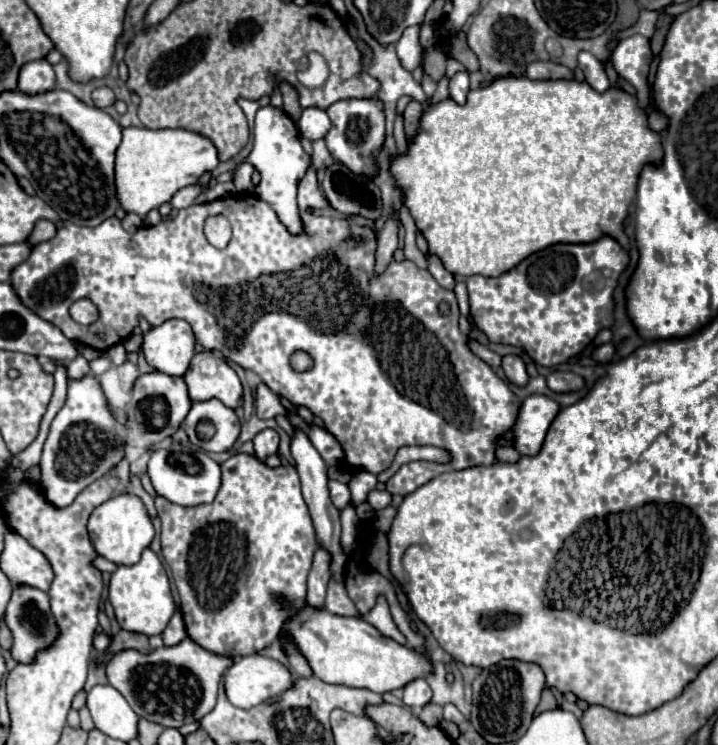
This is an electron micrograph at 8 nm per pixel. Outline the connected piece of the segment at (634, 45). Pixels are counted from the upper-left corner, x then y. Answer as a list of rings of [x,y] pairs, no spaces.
[[[638,33],[622,39],[612,53],[612,63],[618,75],[634,83],[636,91],[642,95],[648,93],[648,71],[652,59],[654,55],[650,49],[650,39]]]

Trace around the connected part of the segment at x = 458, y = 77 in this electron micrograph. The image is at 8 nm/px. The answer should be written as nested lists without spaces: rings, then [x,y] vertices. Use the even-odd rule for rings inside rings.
[[[462,71],[462,73],[456,73],[452,79],[450,79],[450,99],[456,101],[458,105],[464,105],[466,103],[466,95],[470,91],[470,81],[468,81],[468,73]]]

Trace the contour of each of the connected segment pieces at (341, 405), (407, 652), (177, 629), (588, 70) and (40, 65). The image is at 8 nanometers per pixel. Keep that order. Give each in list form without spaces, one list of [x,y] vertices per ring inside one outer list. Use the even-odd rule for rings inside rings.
[[[308,169],[308,173],[304,175],[304,179],[298,185],[298,209],[300,209],[300,219],[304,221],[304,233],[300,233],[300,235],[288,233],[288,229],[276,217],[276,211],[266,201],[260,201],[256,195],[250,195],[250,193],[244,193],[244,197],[238,193],[238,195],[232,195],[232,197],[226,197],[226,199],[216,199],[216,201],[192,205],[188,209],[178,211],[174,219],[166,219],[166,221],[158,223],[156,227],[142,227],[136,233],[124,231],[124,227],[122,227],[118,217],[110,217],[108,221],[100,223],[98,227],[80,227],[80,225],[74,225],[74,223],[66,221],[50,241],[44,241],[44,243],[36,245],[32,249],[28,261],[24,265],[16,267],[12,271],[10,279],[12,279],[12,285],[14,285],[16,293],[18,293],[18,297],[36,315],[40,315],[42,319],[48,319],[50,323],[54,323],[66,337],[78,339],[80,343],[84,343],[88,347],[102,349],[102,351],[106,351],[108,347],[112,347],[118,341],[122,343],[132,333],[132,329],[138,325],[138,317],[140,315],[144,315],[148,319],[148,323],[154,325],[154,327],[162,325],[168,319],[184,319],[184,321],[188,321],[192,325],[192,329],[194,329],[196,341],[204,349],[208,349],[208,351],[214,351],[214,349],[222,351],[224,357],[228,357],[230,361],[238,363],[244,369],[254,371],[274,393],[282,395],[284,399],[288,399],[296,407],[298,405],[308,407],[314,417],[320,417],[326,423],[326,429],[336,437],[336,441],[344,449],[344,459],[346,459],[344,467],[362,469],[362,471],[368,471],[368,473],[382,473],[382,471],[386,471],[392,465],[392,459],[394,459],[396,451],[400,447],[404,447],[404,445],[434,445],[434,447],[446,449],[450,453],[450,461],[448,463],[416,461],[416,463],[402,465],[396,471],[396,475],[390,477],[390,481],[388,481],[388,491],[392,495],[408,495],[408,493],[416,491],[418,487],[422,487],[424,483],[428,483],[430,479],[434,479],[434,477],[438,477],[440,473],[446,473],[446,471],[460,471],[460,469],[474,467],[474,465],[492,465],[496,461],[496,457],[494,457],[496,447],[506,443],[502,439],[502,435],[516,421],[520,399],[510,391],[508,383],[504,379],[500,379],[492,371],[492,367],[488,363],[484,363],[480,357],[476,357],[470,351],[468,337],[460,331],[460,325],[458,325],[460,311],[458,311],[458,303],[456,303],[454,291],[448,291],[448,289],[440,287],[438,281],[430,275],[428,269],[420,269],[416,263],[412,263],[408,259],[404,259],[404,261],[390,261],[386,271],[382,275],[376,275],[374,273],[374,263],[376,263],[376,257],[374,257],[374,253],[376,253],[376,235],[374,235],[374,231],[370,227],[360,227],[360,225],[352,223],[350,217],[346,217],[346,215],[344,217],[314,217],[312,213],[308,213],[310,207],[318,207],[318,209],[328,209],[330,207],[328,199],[324,197],[324,193],[318,187],[318,179],[316,179],[316,171],[314,169]],[[210,215],[224,215],[224,217],[228,217],[228,221],[232,225],[232,239],[230,239],[226,249],[212,247],[208,243],[208,239],[204,237],[202,225],[204,225],[206,217],[210,217]],[[84,297],[88,297],[96,305],[98,315],[100,315],[88,327],[78,325],[68,315],[70,305],[74,301],[78,301],[78,299],[84,299]],[[440,301],[448,301],[450,303],[452,311],[450,311],[448,317],[440,315],[440,311],[438,311]],[[406,309],[408,309],[408,351],[406,351]],[[294,351],[304,351],[304,353],[308,353],[312,357],[312,367],[308,371],[292,369],[290,355]]]
[[[304,605],[284,621],[280,637],[292,637],[312,673],[334,685],[366,687],[376,693],[386,693],[404,687],[412,679],[426,677],[432,671],[428,657],[384,637],[374,625],[362,619],[328,613],[326,607],[316,609]]]
[[[180,611],[174,613],[174,617],[170,619],[170,623],[168,623],[166,631],[162,633],[162,637],[164,637],[164,645],[168,645],[168,647],[170,647],[170,645],[178,645],[182,639],[188,637],[186,627],[184,627],[184,621],[182,621],[182,613],[180,613]]]
[[[580,51],[578,55],[578,67],[584,71],[584,77],[588,81],[588,85],[596,91],[606,91],[610,87],[610,81],[606,77],[606,71],[602,67],[602,63],[588,51]]]
[[[46,59],[40,61],[28,61],[28,65],[20,67],[20,77],[18,77],[18,89],[22,93],[44,93],[54,89],[56,85],[56,75],[52,65]]]

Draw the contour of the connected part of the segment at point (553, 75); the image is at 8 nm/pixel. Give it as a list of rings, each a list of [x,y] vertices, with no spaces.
[[[534,61],[526,69],[526,77],[530,79],[570,79],[572,71],[554,61]]]

